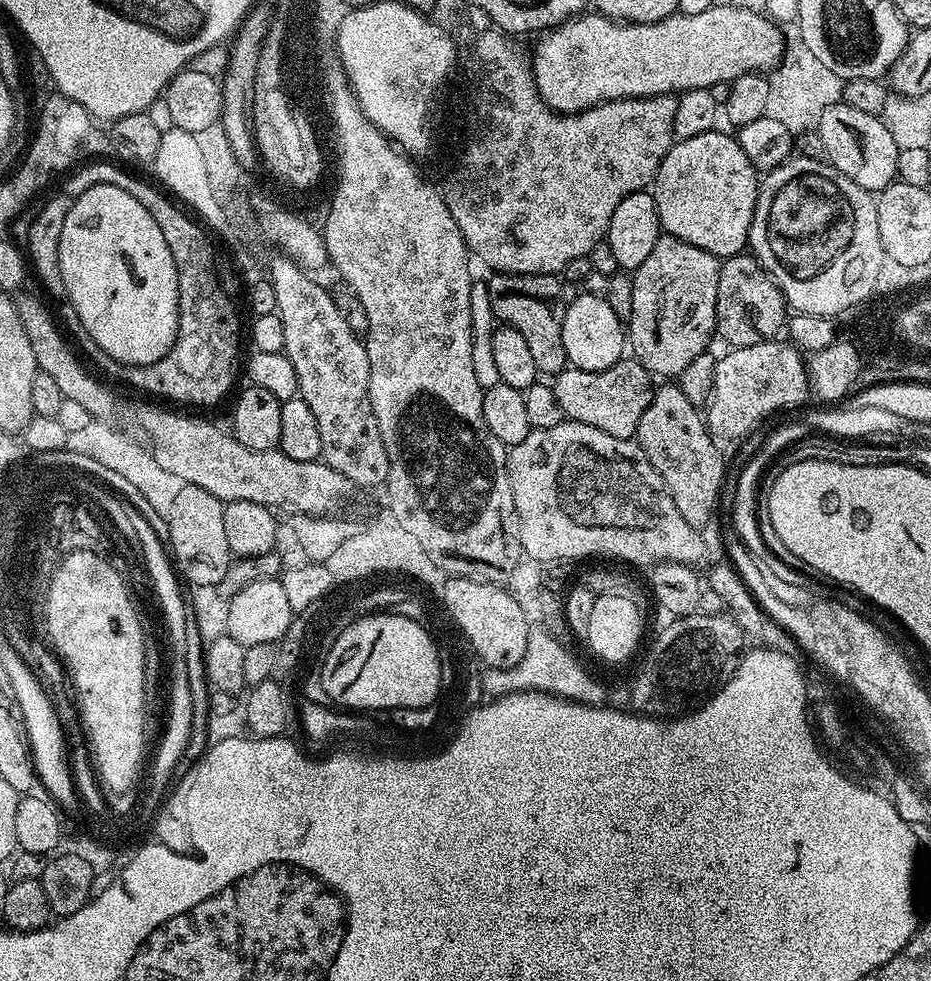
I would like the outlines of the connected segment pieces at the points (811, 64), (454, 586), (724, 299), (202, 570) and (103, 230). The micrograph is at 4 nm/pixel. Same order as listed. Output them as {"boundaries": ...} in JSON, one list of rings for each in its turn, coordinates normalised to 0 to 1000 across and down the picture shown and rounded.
{"boundaries":[[[[858,43],[847,44],[842,50],[842,59],[828,70],[825,77],[827,93],[823,99],[822,118],[840,124],[852,137],[875,131],[880,127],[883,116],[892,112],[892,108],[903,105],[907,97],[907,81],[887,67],[878,65],[874,55],[866,51]]],[[[498,592],[485,594],[481,598],[481,616],[485,624],[499,638],[499,644],[507,648],[507,653],[515,661],[511,668],[517,678],[528,683],[545,683],[556,675],[561,675],[561,667],[565,667],[565,628],[561,618],[546,601],[535,599],[532,594],[522,599]]],[[[783,261],[774,268],[768,341],[772,346],[774,343],[783,356],[810,353],[820,347],[830,346],[837,339],[834,337],[843,333],[847,318],[838,293],[829,286],[829,280],[813,267],[811,261]]],[[[207,493],[197,494],[183,515],[178,527],[178,555],[189,583],[211,599],[231,600],[238,589],[243,589],[243,581],[247,581],[249,576],[251,568],[247,552],[243,552],[243,539],[238,529],[241,516],[241,511],[230,508],[226,499],[217,499],[217,495]]],[[[103,186],[100,189],[100,192],[92,193],[83,204],[78,203],[74,207],[71,227],[67,229],[67,243],[62,243],[62,271],[69,288],[69,302],[72,309],[79,312],[88,332],[95,337],[95,344],[119,367],[126,367],[128,371],[164,371],[185,356],[191,336],[191,279],[187,263],[183,259],[183,251],[178,251],[178,243],[174,243],[174,234],[170,234],[170,226],[165,226],[161,214],[157,214],[157,210],[153,210],[153,206],[144,202],[144,198],[135,198],[135,194],[121,188]]]]}

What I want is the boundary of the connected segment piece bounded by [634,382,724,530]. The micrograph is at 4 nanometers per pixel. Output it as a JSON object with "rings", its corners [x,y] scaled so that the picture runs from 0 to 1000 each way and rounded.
{"rings":[[[726,389],[710,391],[713,392],[710,396],[708,392],[700,401],[700,408],[694,414],[694,418],[685,430],[681,448],[694,463],[698,475],[702,475],[702,479],[711,487],[724,516],[728,516],[733,528],[737,528],[737,532],[742,538],[752,540],[755,539],[755,534],[764,528],[765,521],[768,520],[769,513],[773,510],[773,496],[778,493],[778,469],[773,466],[772,459],[769,458],[770,450],[762,440],[753,417],[735,404]]]}

